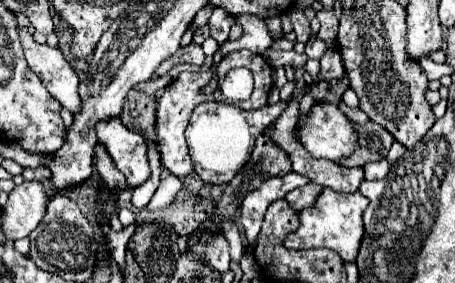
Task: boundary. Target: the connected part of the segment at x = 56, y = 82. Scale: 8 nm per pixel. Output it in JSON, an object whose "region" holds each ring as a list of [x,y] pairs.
{"region":[[[20,28],[20,38],[22,38],[22,48],[24,48],[24,56],[26,56],[26,62],[28,66],[40,76],[40,80],[46,84],[48,92],[64,106],[68,108],[72,114],[78,114],[80,108],[82,108],[82,98],[78,94],[78,74],[72,70],[72,66],[66,62],[64,54],[58,50],[58,48],[50,48],[48,44],[38,44],[32,34],[26,30],[26,28]]]}

